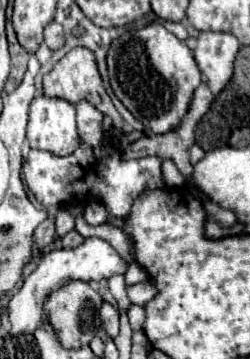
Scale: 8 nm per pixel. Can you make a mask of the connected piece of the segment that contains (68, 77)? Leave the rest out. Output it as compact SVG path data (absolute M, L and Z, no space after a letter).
M84 48L70 50L48 74L44 74L42 92L44 92L46 98L62 98L62 100L66 100L70 104L78 104L80 100L88 100L96 110L100 110L104 116L112 118L112 124L114 124L116 130L124 132L124 120L116 112L110 96L106 94L106 90L102 86L102 80L100 80L100 74L96 70L96 62L94 62L90 50L84 50Z

